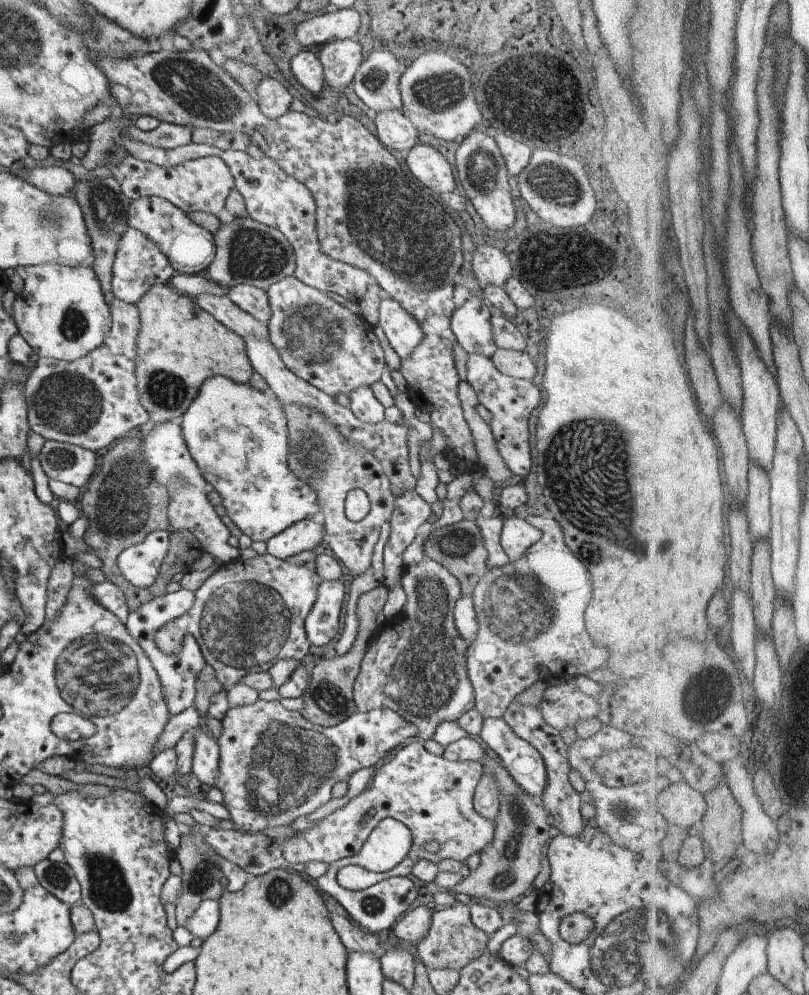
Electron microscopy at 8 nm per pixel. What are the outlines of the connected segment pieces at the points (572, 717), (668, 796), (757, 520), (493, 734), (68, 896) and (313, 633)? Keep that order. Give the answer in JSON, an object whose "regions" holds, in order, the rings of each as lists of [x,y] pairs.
{"regions":[[[[563,683],[545,690],[541,706],[544,720],[557,731],[573,727],[578,721],[598,716],[599,702],[596,697],[582,692],[576,686]]],[[[688,781],[673,783],[661,794],[662,812],[671,822],[677,835],[696,826],[700,820],[706,818],[710,806],[703,792],[700,792]]],[[[754,459],[751,464],[751,491],[746,502],[756,540],[773,532],[773,484],[771,471]]],[[[502,718],[483,719],[483,727],[479,736],[498,754],[506,770],[523,790],[535,800],[540,801],[547,781],[547,770],[541,754],[529,742],[520,738]]],[[[49,859],[40,861],[35,867],[38,882],[67,905],[76,905],[81,900],[81,888],[74,871],[68,863],[52,862]]],[[[342,580],[324,581],[318,585],[316,602],[305,618],[305,629],[311,644],[324,646],[338,636],[338,618],[344,598],[346,588]]]]}

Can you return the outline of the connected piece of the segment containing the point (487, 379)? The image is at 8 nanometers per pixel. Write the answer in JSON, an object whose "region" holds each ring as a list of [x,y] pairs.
{"region":[[[479,354],[467,356],[467,382],[476,391],[479,404],[492,412],[489,422],[498,452],[514,475],[526,476],[532,470],[530,430],[528,418],[542,402],[542,392],[526,379],[511,377],[500,372],[491,358]]]}

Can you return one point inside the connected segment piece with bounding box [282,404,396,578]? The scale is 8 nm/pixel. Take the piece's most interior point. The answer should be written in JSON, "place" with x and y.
{"place":[319,455]}

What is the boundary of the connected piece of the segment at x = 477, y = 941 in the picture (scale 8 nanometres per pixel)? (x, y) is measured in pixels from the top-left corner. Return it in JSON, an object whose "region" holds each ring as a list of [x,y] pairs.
{"region":[[[469,905],[446,906],[443,910],[433,912],[428,934],[414,947],[417,960],[425,964],[428,972],[436,969],[454,969],[460,972],[470,961],[477,959],[487,951],[489,935],[482,932],[471,921]]]}

